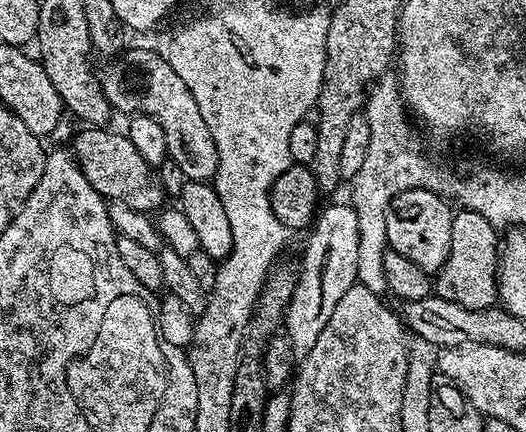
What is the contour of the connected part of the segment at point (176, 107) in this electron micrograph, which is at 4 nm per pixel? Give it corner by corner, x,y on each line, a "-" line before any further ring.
124,50
118,57
104,62
107,64
99,71
103,92
112,108
116,112
124,111
127,117
153,117
165,133
169,159
177,163
187,181
206,183
214,180
219,168
217,145
213,133
209,133
209,125
205,125
205,117
201,117
201,109
197,109
197,101
193,101
193,93
189,93
189,85
173,73
160,52
158,55
155,51
131,50

